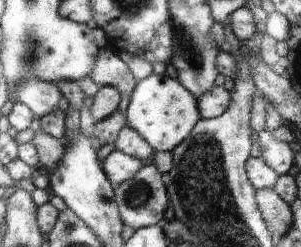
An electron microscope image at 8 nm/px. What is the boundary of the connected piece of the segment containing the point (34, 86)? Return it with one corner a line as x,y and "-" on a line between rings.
28,79
22,81
18,87
16,100
31,109
35,118
41,119
58,108
61,98
62,93
58,90
57,85

